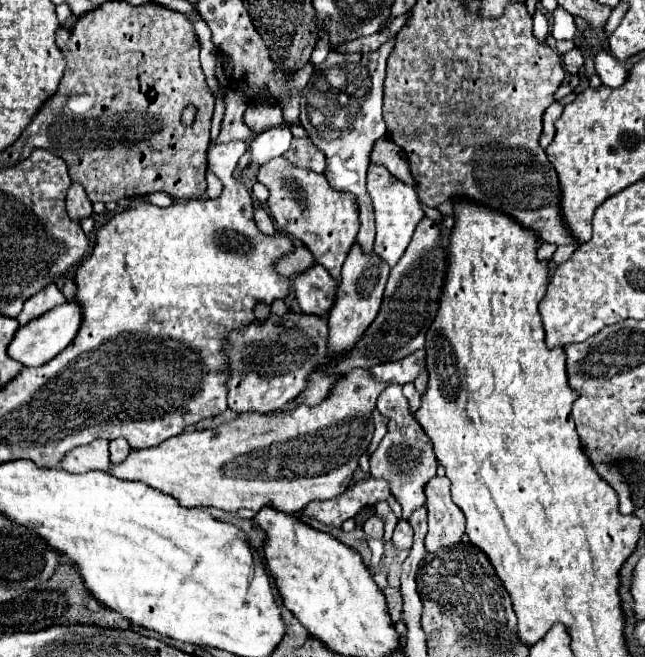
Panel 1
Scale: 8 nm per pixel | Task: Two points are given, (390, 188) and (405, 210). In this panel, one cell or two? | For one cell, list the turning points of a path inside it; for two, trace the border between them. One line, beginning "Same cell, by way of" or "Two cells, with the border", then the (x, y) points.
Same cell, by way of (399, 200)

